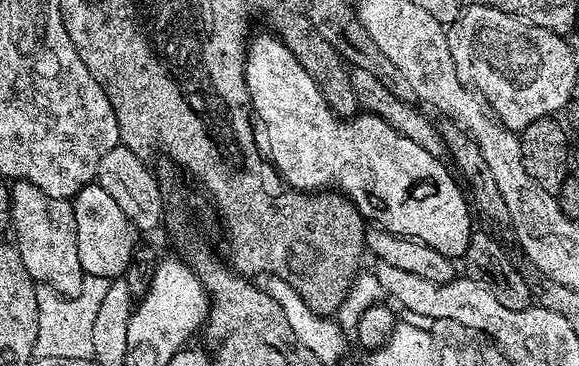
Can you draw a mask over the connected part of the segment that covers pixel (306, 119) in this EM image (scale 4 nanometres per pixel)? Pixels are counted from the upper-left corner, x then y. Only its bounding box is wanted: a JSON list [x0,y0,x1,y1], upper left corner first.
[245,36,473,258]

